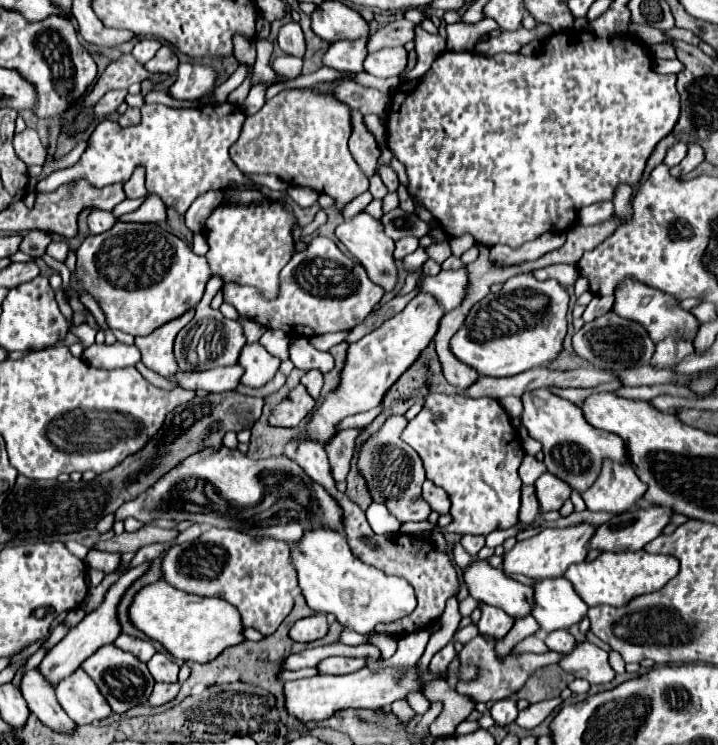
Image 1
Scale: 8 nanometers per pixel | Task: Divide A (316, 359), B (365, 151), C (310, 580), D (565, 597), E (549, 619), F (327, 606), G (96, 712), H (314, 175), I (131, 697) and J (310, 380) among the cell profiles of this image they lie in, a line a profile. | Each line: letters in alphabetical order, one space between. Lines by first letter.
A
B
C F
D E
G
H
I
J

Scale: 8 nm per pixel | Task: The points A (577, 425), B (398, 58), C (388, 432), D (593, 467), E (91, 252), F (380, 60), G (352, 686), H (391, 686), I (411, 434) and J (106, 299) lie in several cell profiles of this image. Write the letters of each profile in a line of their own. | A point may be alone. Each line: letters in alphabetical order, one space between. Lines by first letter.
A D
B F
C
E J
G H
I

